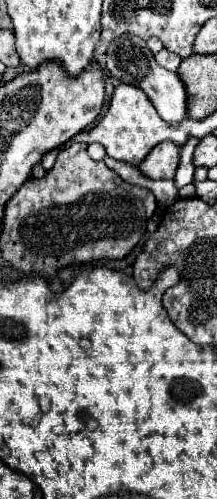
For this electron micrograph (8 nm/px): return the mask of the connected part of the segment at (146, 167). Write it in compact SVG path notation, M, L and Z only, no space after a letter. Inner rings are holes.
M172 141L156 145L150 155L138 165L140 171L150 179L172 179L180 163L180 147Z

